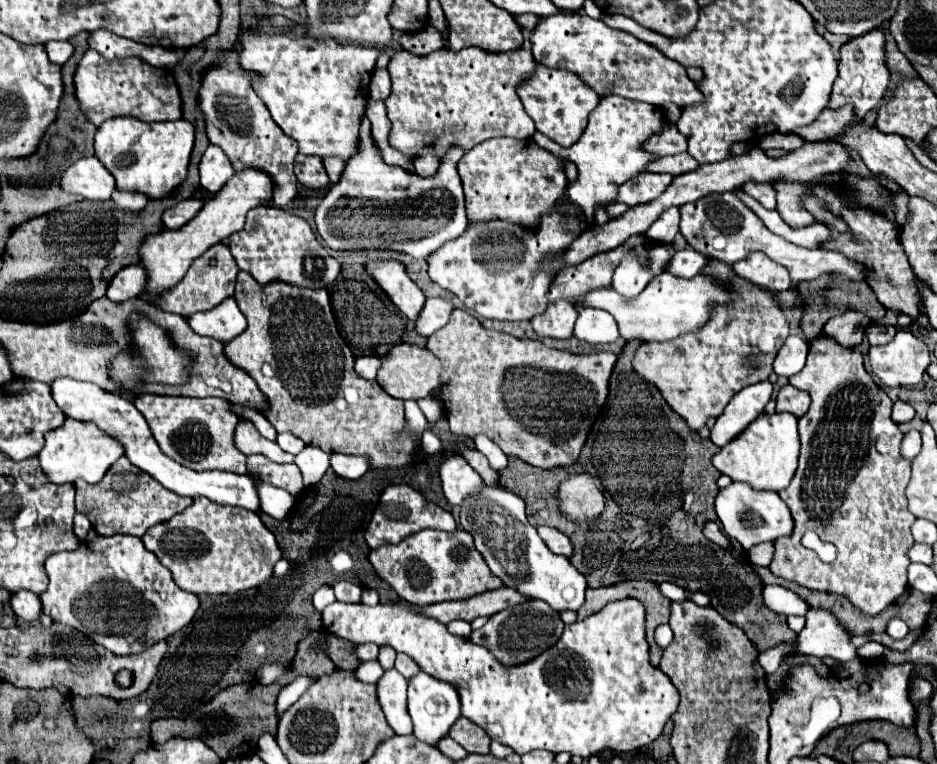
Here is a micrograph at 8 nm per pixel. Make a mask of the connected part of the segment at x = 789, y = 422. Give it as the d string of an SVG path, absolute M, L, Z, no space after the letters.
M789 412L781 414L761 414L755 422L747 426L733 442L723 446L715 454L715 468L721 474L727 474L733 482L745 482L755 490L773 490L779 492L787 488L791 482L795 470L797 470L797 458L799 458L799 428L797 418Z

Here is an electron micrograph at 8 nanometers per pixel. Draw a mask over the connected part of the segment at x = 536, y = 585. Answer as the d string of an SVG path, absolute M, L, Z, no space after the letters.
M485 486L475 498L469 498L461 506L461 528L471 532L477 550L487 560L493 574L497 574L505 586L515 588L519 594L545 600L555 612L579 610L585 600L587 582L571 562L553 554L537 536L537 530L527 522L525 502L499 486Z

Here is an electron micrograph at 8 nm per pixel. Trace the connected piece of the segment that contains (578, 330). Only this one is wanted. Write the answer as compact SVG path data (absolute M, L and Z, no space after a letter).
M581 308L573 336L589 344L613 344L619 338L619 328L609 312L599 308Z

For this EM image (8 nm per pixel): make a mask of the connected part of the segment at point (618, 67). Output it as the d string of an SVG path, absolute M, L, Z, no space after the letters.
M555 14L551 18L541 18L539 26L531 34L531 44L537 64L577 74L601 98L623 96L653 106L673 102L679 108L705 100L701 90L687 76L683 64L667 58L655 46L633 38L627 32L623 34L623 30L613 30L587 14Z

